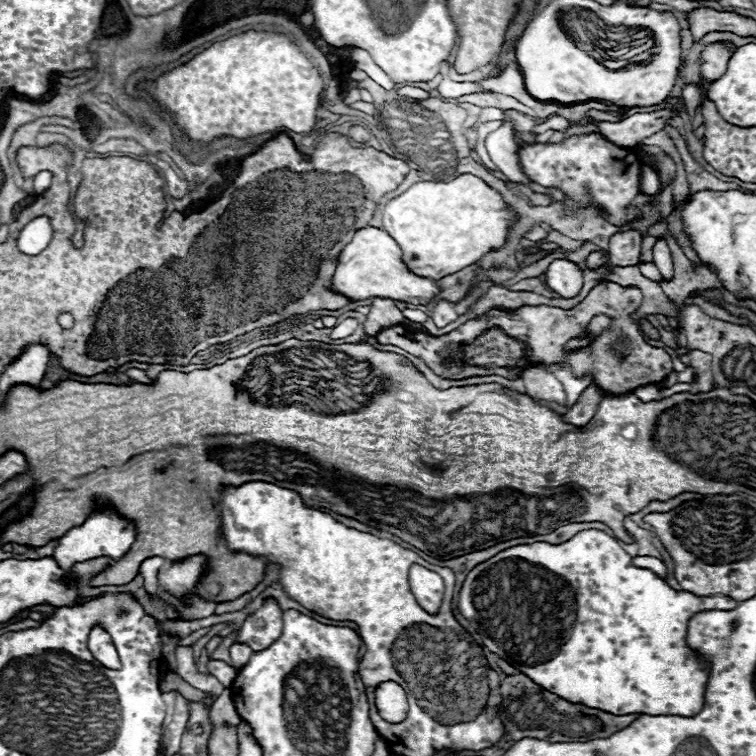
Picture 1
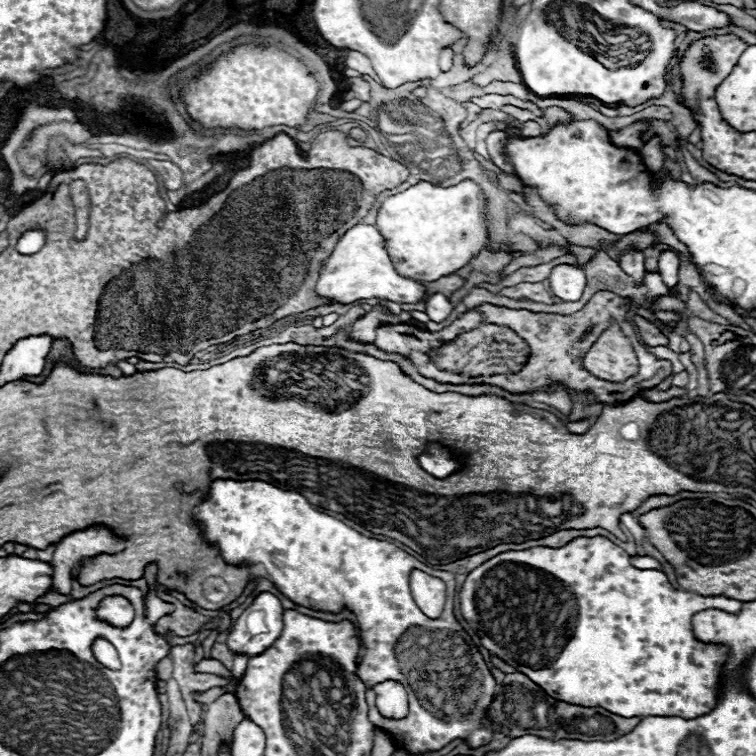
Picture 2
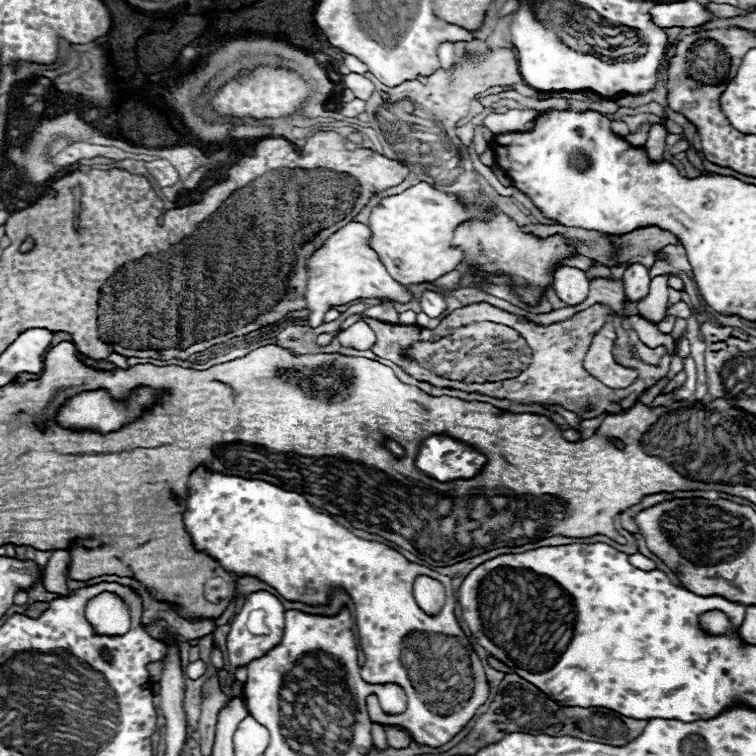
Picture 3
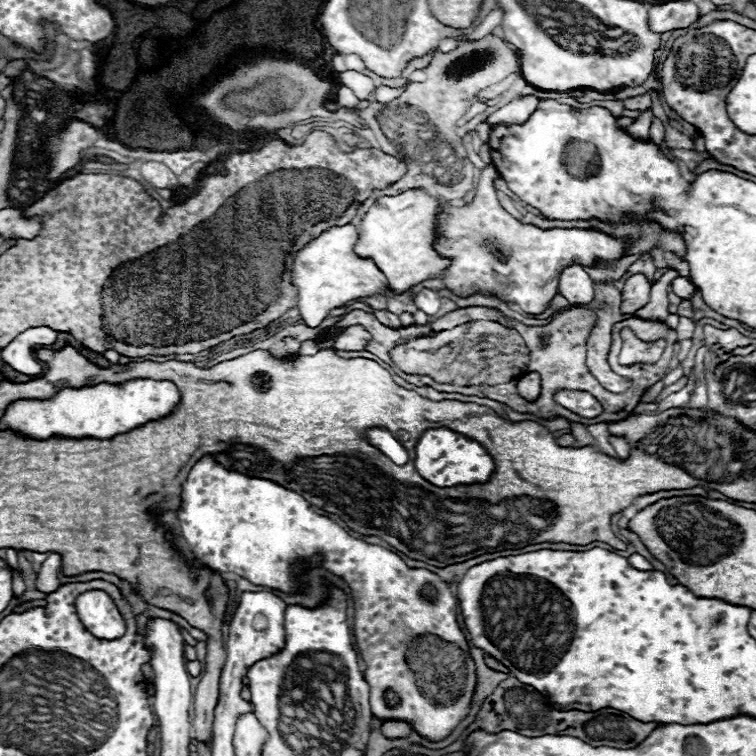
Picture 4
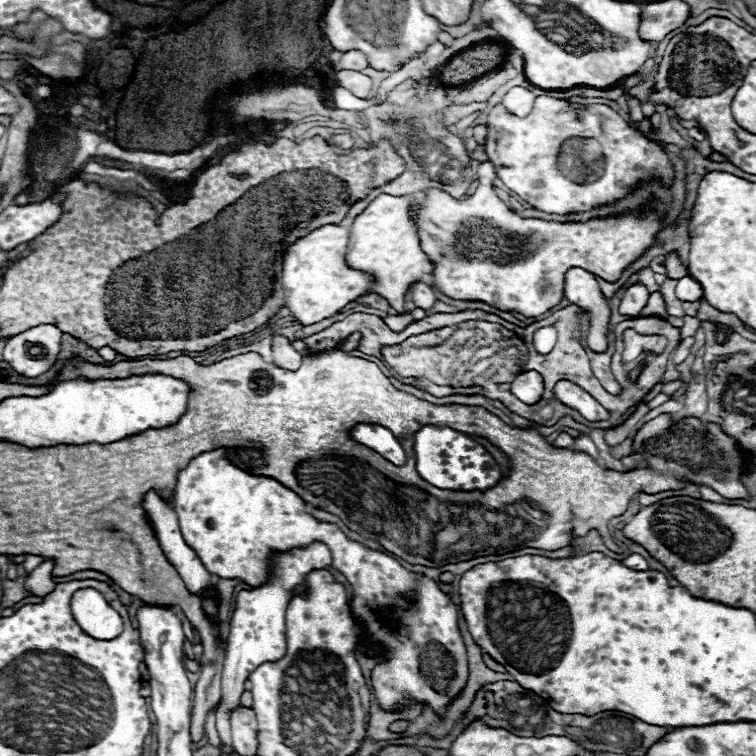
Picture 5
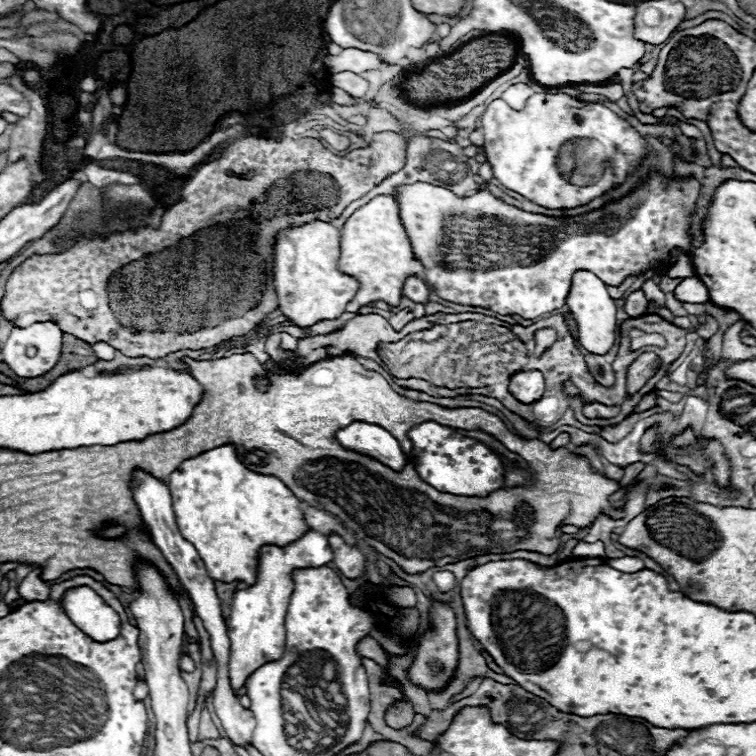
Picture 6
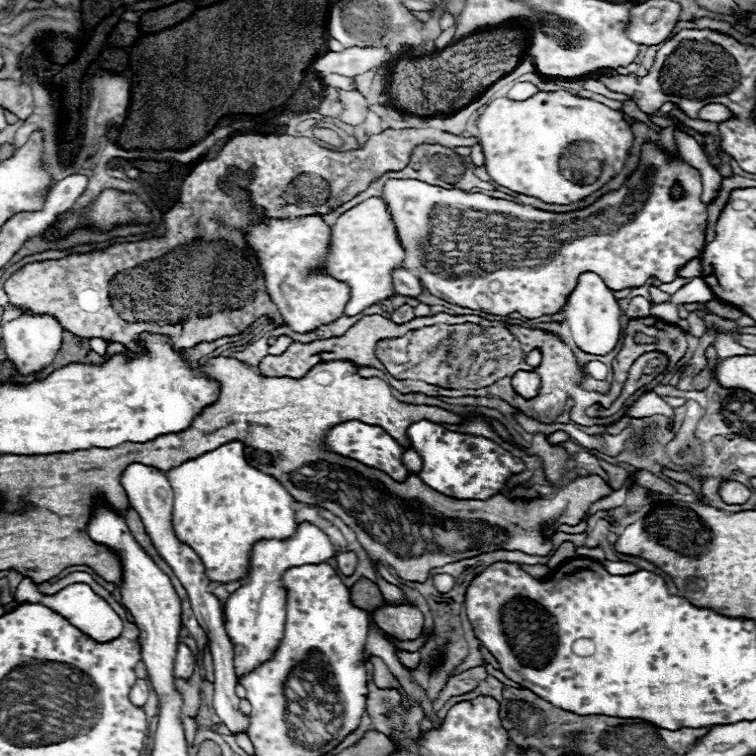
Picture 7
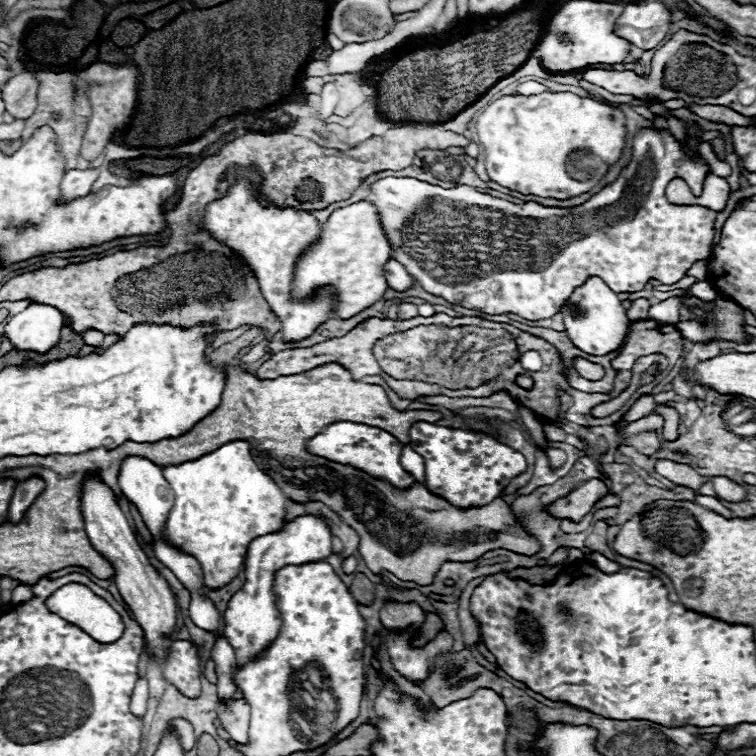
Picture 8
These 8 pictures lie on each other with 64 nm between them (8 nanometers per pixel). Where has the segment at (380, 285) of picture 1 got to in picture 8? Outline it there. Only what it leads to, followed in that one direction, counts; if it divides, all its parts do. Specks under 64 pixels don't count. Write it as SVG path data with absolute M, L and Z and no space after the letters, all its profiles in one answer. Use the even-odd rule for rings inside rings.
M240 178L238 184L234 184L224 198L208 206L204 226L210 230L214 238L222 240L224 244L240 252L244 260L250 264L260 282L264 298L268 298L268 304L282 320L282 332L286 342L310 336L322 322L334 316L338 294L332 286L318 288L310 300L292 298L296 262L322 236L322 222L318 222L310 212L292 208L276 210L272 206L266 206L262 200L256 198L252 182Z

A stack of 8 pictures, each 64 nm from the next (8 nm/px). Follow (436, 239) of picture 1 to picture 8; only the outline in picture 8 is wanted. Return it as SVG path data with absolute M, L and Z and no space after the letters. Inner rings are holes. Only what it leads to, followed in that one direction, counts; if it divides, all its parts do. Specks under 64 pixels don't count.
M362 200L352 206L334 210L324 224L322 240L296 266L294 294L304 298L312 292L312 288L332 284L340 292L338 310L334 316L342 320L352 318L358 312L370 308L374 302L382 300L386 294L388 282L384 278L384 264L390 258L394 258L394 250L380 224L378 208L372 202Z

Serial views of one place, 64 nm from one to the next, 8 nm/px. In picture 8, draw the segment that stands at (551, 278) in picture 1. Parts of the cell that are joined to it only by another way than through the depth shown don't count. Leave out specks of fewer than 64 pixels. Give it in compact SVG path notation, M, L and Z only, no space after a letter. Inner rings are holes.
M590 276L582 286L572 292L568 302L562 306L562 316L572 344L592 356L606 356L620 348L630 324L622 302L598 276Z

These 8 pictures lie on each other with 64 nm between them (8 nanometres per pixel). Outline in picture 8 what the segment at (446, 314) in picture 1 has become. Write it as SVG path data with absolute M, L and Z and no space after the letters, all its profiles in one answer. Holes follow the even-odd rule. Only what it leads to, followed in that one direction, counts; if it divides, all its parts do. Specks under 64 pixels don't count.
M390 260L390 262L384 266L384 270L386 270L388 286L390 286L392 290L396 290L396 292L406 292L408 288L414 286L414 278L412 278L412 276L408 274L408 270L406 270L402 264L398 264L396 260Z

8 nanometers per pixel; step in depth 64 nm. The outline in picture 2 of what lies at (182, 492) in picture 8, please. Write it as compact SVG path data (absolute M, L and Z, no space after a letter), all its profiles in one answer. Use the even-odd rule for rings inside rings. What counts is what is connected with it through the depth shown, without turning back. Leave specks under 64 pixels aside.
M214 480L210 486L210 494L206 502L194 508L194 516L198 520L204 520L206 524L206 538L216 542L220 546L220 552L226 562L238 564L262 564L270 576L270 580L278 586L278 590L292 602L318 610L318 612L332 612L340 614L342 610L348 610L356 614L358 628L360 628L360 640L366 648L366 654L362 662L358 664L356 674L366 684L366 702L368 704L368 716L370 722L384 730L392 740L404 748L410 754L426 754L432 750L440 750L452 740L460 738L470 748L480 748L488 744L494 736L494 726L486 716L472 716L478 702L486 700L486 712L494 700L496 694L496 680L490 674L480 650L472 644L466 630L458 624L452 608L454 608L454 576L444 570L434 570L414 556L406 554L398 546L382 540L374 540L368 536L358 534L344 522L318 512L308 500L290 490L280 490L268 482L262 480ZM420 568L432 576L438 576L446 584L446 598L444 610L440 618L428 618L416 604L410 594L410 570ZM384 680L396 680L400 682L408 692L410 702L410 714L408 720L386 720L380 716L375 704L373 687Z

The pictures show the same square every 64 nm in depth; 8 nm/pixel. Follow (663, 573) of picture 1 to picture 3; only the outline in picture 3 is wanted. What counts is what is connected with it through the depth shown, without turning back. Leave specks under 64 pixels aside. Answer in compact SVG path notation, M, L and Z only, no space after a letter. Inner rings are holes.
M632 554L632 556L630 556L630 562L632 562L632 566L636 566L636 568L640 568L640 570L654 570L654 568L656 568L654 560L650 560L650 558L642 556L642 554Z

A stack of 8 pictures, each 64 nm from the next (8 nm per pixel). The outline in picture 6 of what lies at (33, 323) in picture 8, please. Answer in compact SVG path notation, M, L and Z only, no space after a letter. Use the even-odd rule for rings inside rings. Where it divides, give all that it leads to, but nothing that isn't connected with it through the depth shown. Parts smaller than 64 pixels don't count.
M36 322L28 328L12 328L6 344L2 346L2 354L4 354L4 362L20 376L24 378L24 374L32 374L32 378L46 374L48 370L54 368L54 364L60 358L60 350L62 350L62 330L54 324L54 322Z

